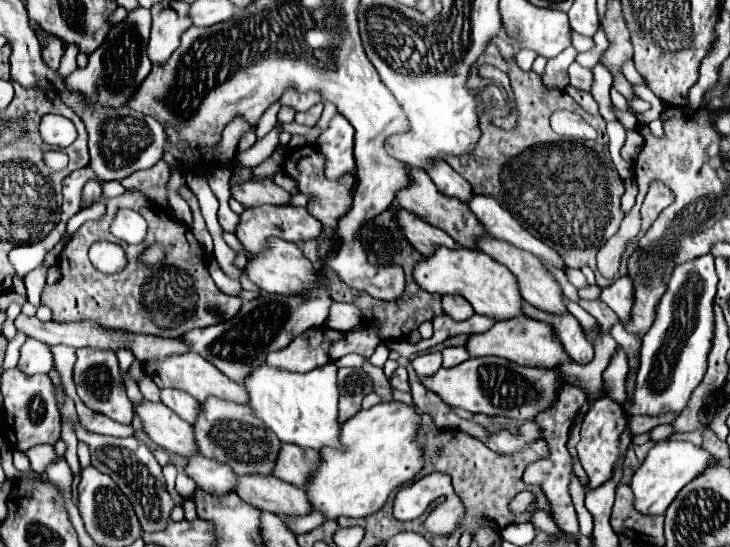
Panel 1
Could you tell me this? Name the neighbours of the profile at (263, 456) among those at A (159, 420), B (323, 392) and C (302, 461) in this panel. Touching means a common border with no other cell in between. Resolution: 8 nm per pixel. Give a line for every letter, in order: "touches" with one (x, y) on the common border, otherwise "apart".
A: touches (193, 438)
B: touches (262, 422)
C: touches (276, 457)

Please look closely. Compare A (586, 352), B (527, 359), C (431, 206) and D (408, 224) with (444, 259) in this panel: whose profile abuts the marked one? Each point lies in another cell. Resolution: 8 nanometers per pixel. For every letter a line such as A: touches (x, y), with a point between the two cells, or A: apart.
A: touches (521, 308)
B: touches (510, 317)
C: touches (466, 247)
D: touches (439, 245)

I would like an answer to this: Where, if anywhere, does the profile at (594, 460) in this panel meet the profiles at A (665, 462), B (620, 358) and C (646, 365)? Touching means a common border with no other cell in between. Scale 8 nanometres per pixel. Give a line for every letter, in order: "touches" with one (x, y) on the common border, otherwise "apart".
A: apart
B: touches (612, 399)
C: touches (625, 412)

